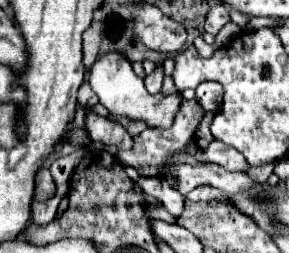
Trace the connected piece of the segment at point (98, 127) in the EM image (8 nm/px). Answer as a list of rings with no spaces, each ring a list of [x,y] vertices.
[[[88,115],[86,117],[86,129],[92,141],[100,141],[104,145],[124,145],[130,141],[130,135],[126,133],[126,129],[106,117],[100,115]]]

